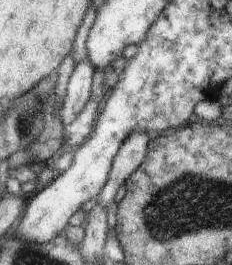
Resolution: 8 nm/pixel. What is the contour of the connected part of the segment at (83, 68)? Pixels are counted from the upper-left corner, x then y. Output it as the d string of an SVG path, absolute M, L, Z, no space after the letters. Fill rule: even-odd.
M88 59L77 69L73 69L67 83L67 95L61 108L61 121L64 126L74 121L82 113L82 109L86 107L86 103L90 99L94 72L95 69Z

